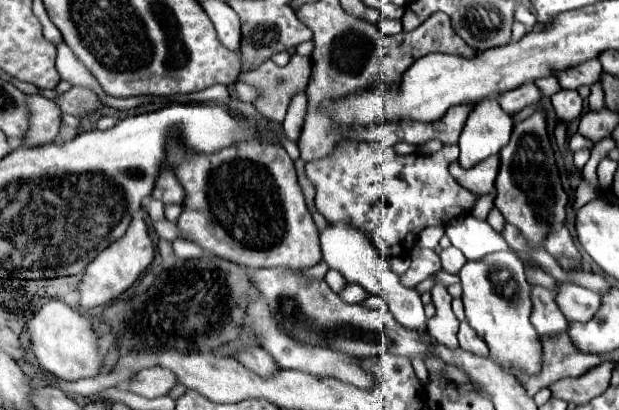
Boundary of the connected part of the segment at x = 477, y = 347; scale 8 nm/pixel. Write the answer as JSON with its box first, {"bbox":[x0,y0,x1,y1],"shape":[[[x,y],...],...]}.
{"bbox":[458,323,488,357],"shape":[[[466,323],[460,325],[458,341],[460,341],[460,347],[464,351],[470,351],[470,353],[480,355],[480,357],[486,357],[488,355],[488,347],[484,345],[484,341],[480,341],[480,337],[476,337],[476,333],[472,333],[472,327],[466,325]]]}

